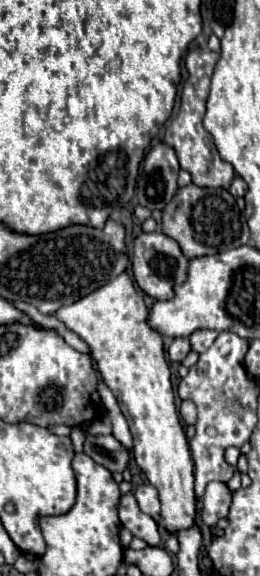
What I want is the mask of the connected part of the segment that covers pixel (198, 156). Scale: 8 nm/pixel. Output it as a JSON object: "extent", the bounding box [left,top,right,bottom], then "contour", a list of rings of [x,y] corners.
{"extent":[165,48,235,188],"contour":[[[201,48],[189,50],[189,54],[185,58],[185,68],[189,72],[189,78],[187,78],[183,92],[181,92],[181,106],[179,106],[177,116],[167,124],[167,132],[165,132],[165,142],[177,150],[177,158],[179,158],[181,168],[185,168],[193,176],[193,184],[199,184],[205,188],[229,188],[229,184],[235,176],[233,166],[229,162],[221,160],[215,144],[211,144],[209,132],[203,128],[211,72],[213,72],[217,60],[219,60],[217,52],[201,50]]]}

